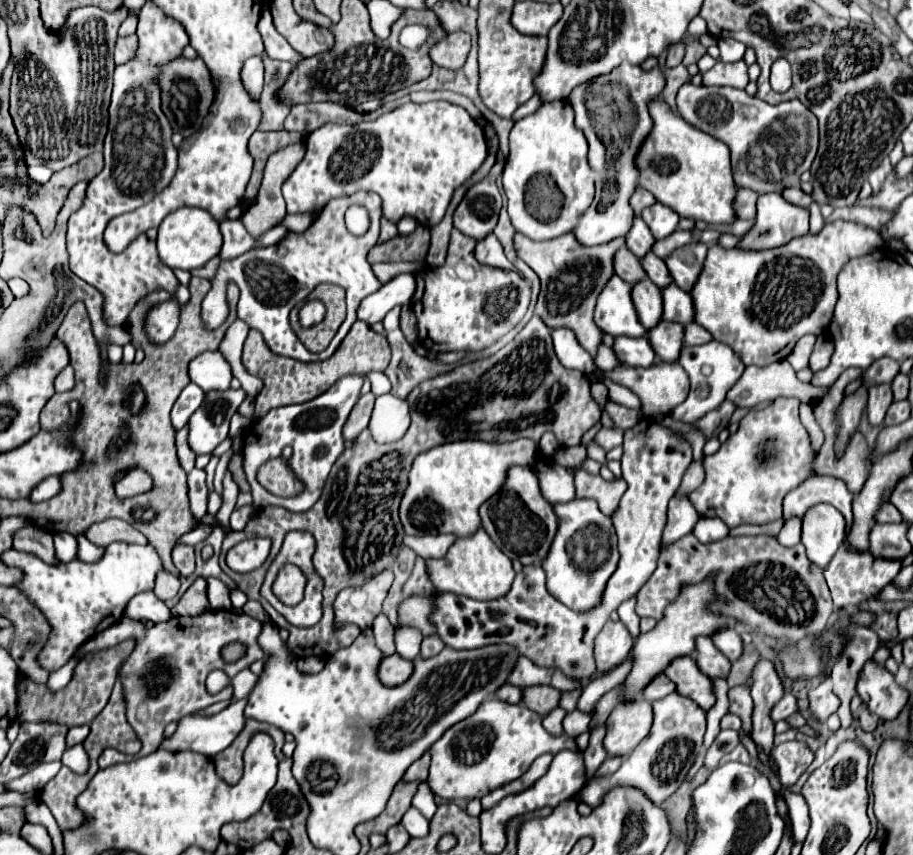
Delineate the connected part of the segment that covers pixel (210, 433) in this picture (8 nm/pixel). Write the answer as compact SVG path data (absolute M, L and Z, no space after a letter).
M211 390L205 394L203 404L189 418L187 444L195 454L211 454L227 436L229 420L237 406L243 402L245 392L239 390Z

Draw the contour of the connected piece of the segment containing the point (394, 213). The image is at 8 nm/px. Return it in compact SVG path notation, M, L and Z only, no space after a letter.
M407 102L399 108L395 108L393 112L387 112L383 116L379 116L373 122L361 122L361 124L325 124L317 130L313 130L307 138L305 138L305 156L303 160L297 164L297 168L289 174L289 178L283 182L283 198L287 202L287 212L289 214L317 214L331 198L339 198L339 196L351 196L357 190L371 190L377 192L383 198L383 216L391 222L397 222L403 216L413 216L419 224L431 228L435 224L441 222L441 218L445 216L445 210L451 202L453 190L457 186L461 186L485 160L485 152L487 152L487 144L485 144L485 136L483 136L483 128L467 114L465 108L449 104L449 102L427 102L427 104L415 104L415 102Z

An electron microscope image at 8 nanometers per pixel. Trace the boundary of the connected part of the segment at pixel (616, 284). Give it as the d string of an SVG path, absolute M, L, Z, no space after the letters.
M613 276L605 284L605 290L601 290L593 320L611 336L645 336L645 328L641 326L631 300L631 284L625 284L617 276Z

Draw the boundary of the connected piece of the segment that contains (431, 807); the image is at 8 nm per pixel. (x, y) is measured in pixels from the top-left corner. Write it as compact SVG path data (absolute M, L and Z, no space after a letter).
M423 782L423 784L419 786L419 790L417 790L417 794L415 794L415 798L413 798L413 806L419 808L419 812L421 812L427 820L433 818L437 806L435 806L435 802L433 802L433 792L431 792L431 788L429 788L425 782Z

